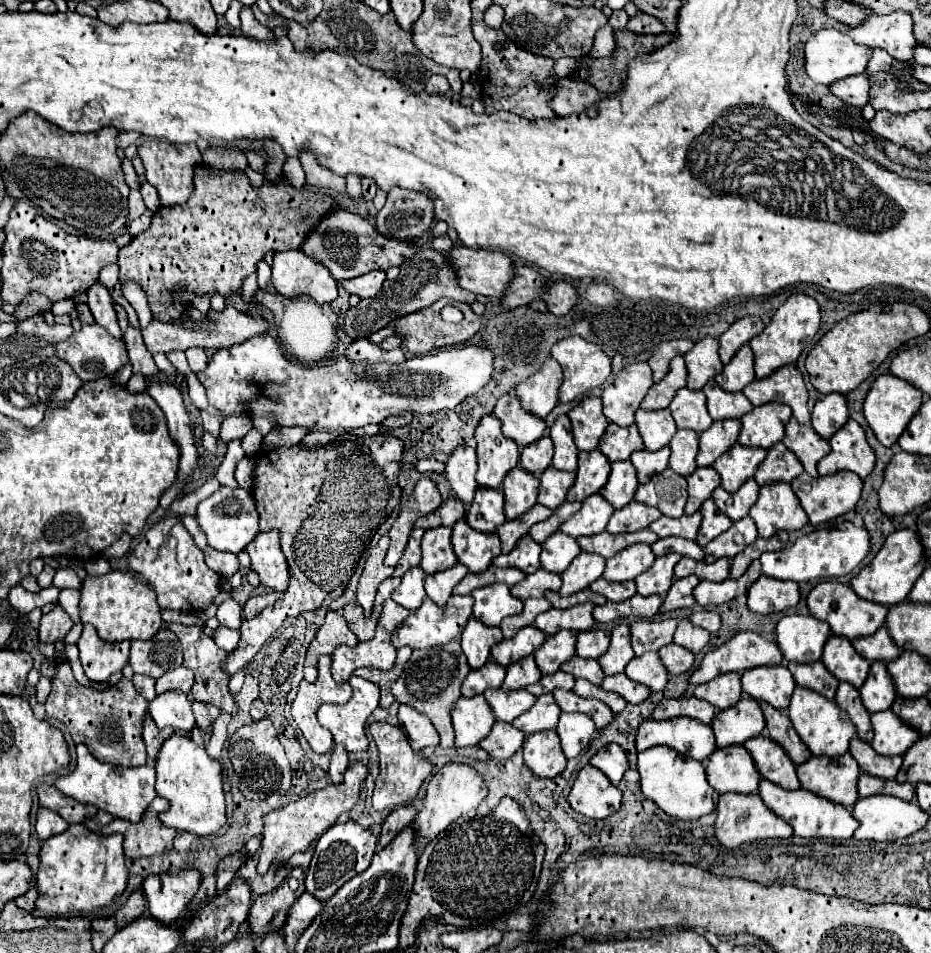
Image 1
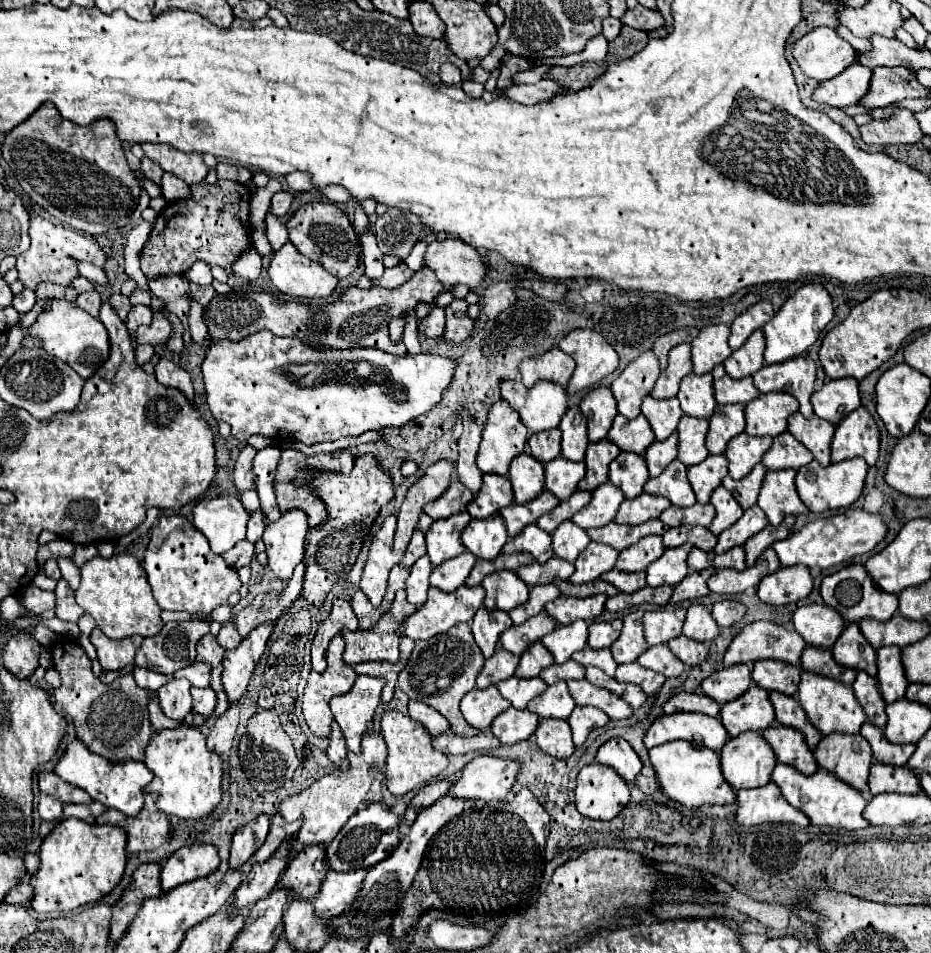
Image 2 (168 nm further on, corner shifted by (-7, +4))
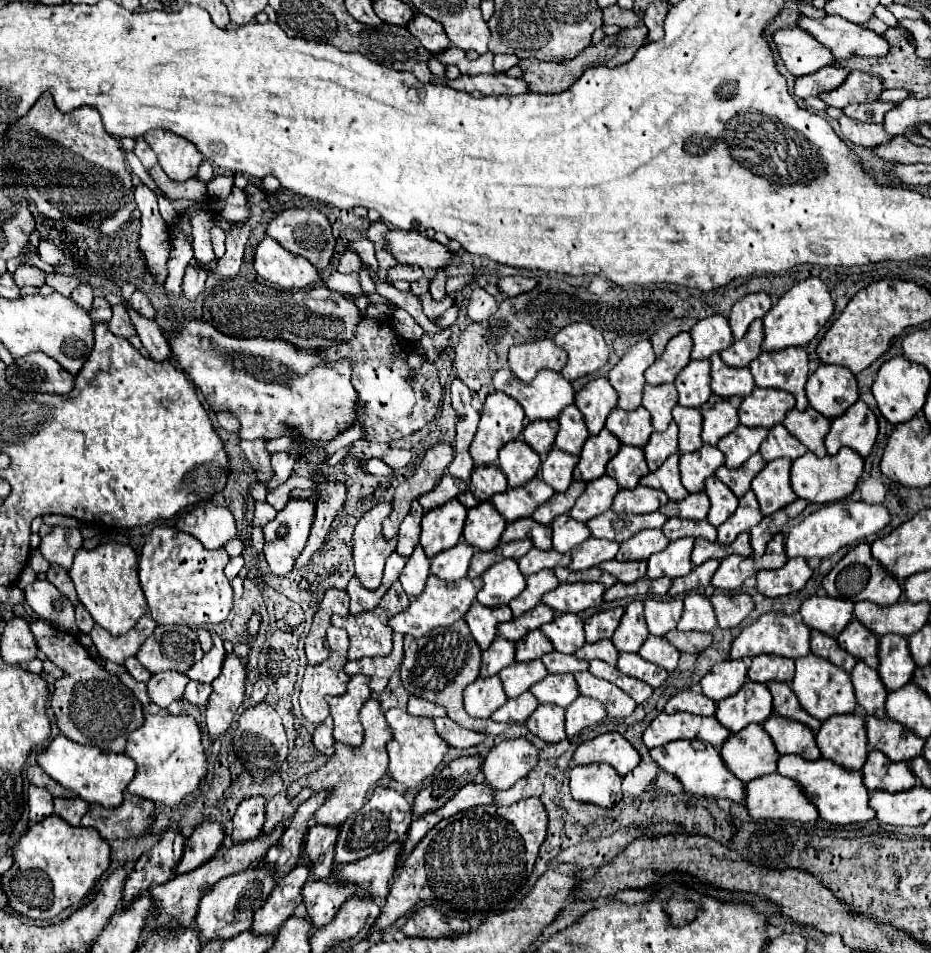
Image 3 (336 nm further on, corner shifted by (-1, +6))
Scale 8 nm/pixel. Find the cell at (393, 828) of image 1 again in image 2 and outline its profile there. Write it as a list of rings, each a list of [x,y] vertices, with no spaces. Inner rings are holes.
[[[432,781],[428,783],[426,787],[422,787],[418,791],[418,795],[410,801],[408,809],[406,809],[406,815],[404,815],[404,823],[406,825],[412,825],[414,819],[418,817],[418,813],[426,807],[430,807],[432,803],[436,803],[440,797],[444,797],[448,793],[448,789],[452,787],[452,781]]]

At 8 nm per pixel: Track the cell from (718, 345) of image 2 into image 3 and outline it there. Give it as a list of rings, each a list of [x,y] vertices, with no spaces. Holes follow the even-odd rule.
[[[714,315],[708,319],[700,319],[692,329],[690,329],[694,347],[692,347],[692,361],[702,361],[710,359],[714,353],[724,351],[734,343],[732,331],[728,327],[728,319],[722,315]]]

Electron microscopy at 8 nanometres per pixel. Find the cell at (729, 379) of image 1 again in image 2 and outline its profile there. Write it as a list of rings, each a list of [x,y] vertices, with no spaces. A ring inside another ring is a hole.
[[[756,329],[752,333],[752,337],[724,361],[726,373],[730,377],[734,377],[734,379],[754,375],[764,365],[764,357],[762,357],[764,349],[766,349],[764,331]]]

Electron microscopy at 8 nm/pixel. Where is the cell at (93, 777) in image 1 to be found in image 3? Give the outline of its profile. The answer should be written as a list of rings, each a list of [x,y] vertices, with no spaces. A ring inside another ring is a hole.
[[[58,735],[44,753],[38,755],[38,765],[62,787],[72,789],[88,803],[100,803],[104,807],[120,807],[122,793],[134,777],[134,761],[124,753],[104,753],[98,747],[84,747]]]

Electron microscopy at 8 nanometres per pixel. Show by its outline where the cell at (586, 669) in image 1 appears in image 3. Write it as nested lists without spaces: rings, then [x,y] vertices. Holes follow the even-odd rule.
[[[600,639],[598,643],[586,643],[584,647],[580,647],[576,653],[574,653],[578,659],[600,659],[600,661],[606,661],[608,665],[614,665],[618,661],[618,651],[614,649],[612,641],[610,639]]]

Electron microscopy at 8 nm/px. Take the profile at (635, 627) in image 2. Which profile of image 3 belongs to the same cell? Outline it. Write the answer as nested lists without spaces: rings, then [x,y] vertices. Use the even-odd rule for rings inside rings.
[[[640,599],[632,601],[626,607],[618,629],[612,635],[612,643],[620,653],[638,653],[638,649],[646,641],[648,627],[644,623],[642,611],[644,611],[644,603]]]

